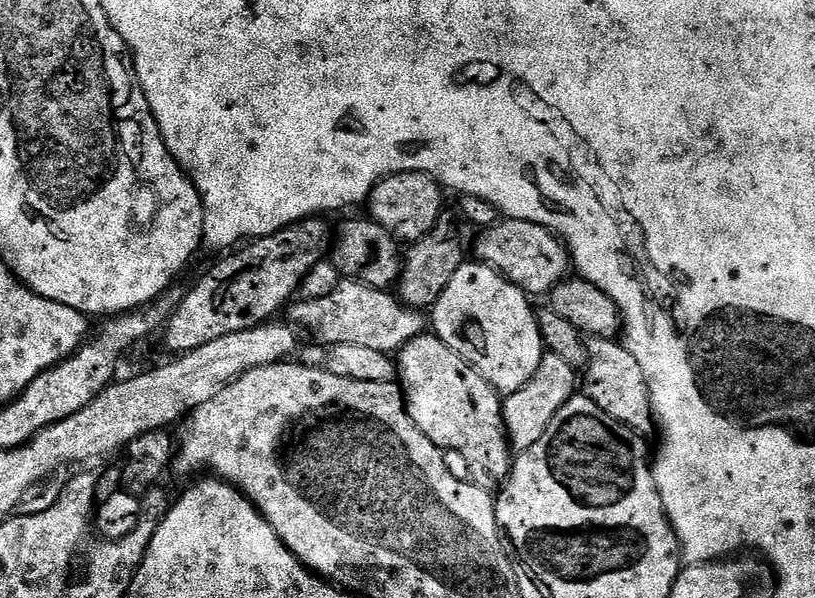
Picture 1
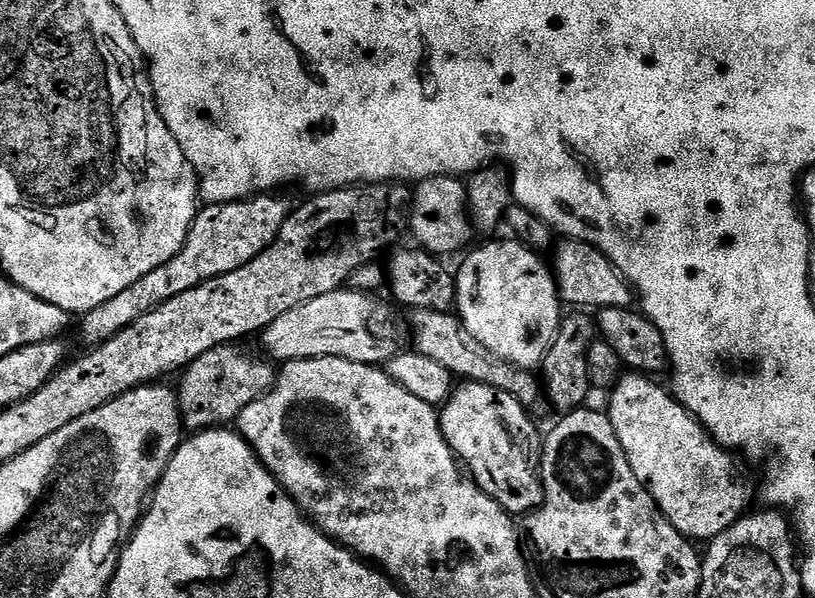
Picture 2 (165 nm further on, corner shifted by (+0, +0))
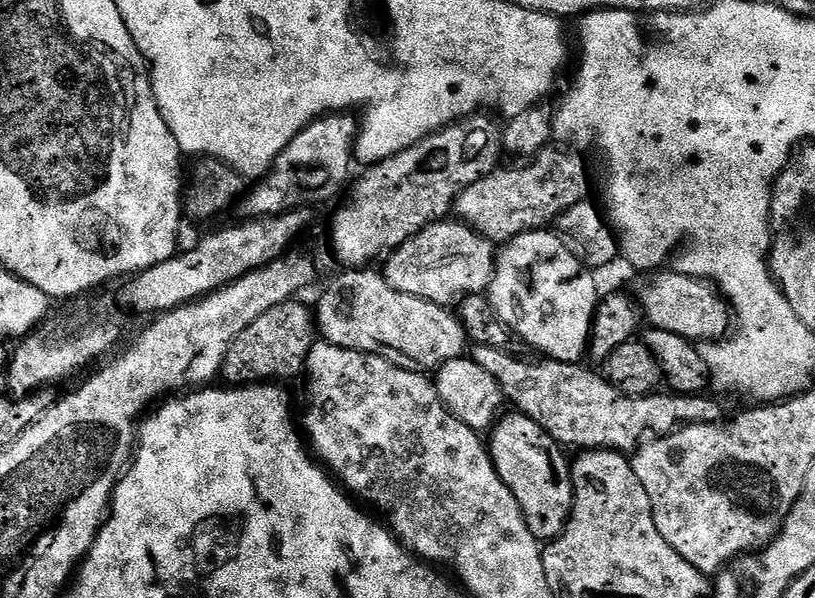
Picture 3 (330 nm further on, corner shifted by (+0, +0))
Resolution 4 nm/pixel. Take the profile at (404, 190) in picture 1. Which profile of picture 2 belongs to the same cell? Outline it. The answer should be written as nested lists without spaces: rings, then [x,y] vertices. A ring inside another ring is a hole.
[[[432,176],[419,181],[410,201],[410,232],[416,235],[415,243],[419,247],[437,258],[463,253],[474,237],[465,181],[455,176]]]

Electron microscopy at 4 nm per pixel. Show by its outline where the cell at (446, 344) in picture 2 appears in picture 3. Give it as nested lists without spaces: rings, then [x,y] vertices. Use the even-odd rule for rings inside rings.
[[[475,345],[471,349],[470,359],[478,362],[490,378],[500,383],[500,389],[504,392],[504,399],[515,411],[529,416],[546,434],[550,434],[561,446],[567,446],[575,450],[591,450],[593,448],[609,448],[611,452],[625,454],[635,453],[642,444],[649,440],[655,440],[661,436],[669,436],[677,428],[683,428],[685,424],[715,424],[721,419],[720,404],[711,400],[708,394],[649,394],[647,396],[627,396],[622,394],[608,380],[607,375],[591,372],[584,368],[583,363],[567,364],[547,358],[536,358],[536,361],[523,360],[515,356],[508,348],[495,348],[494,346]]]

